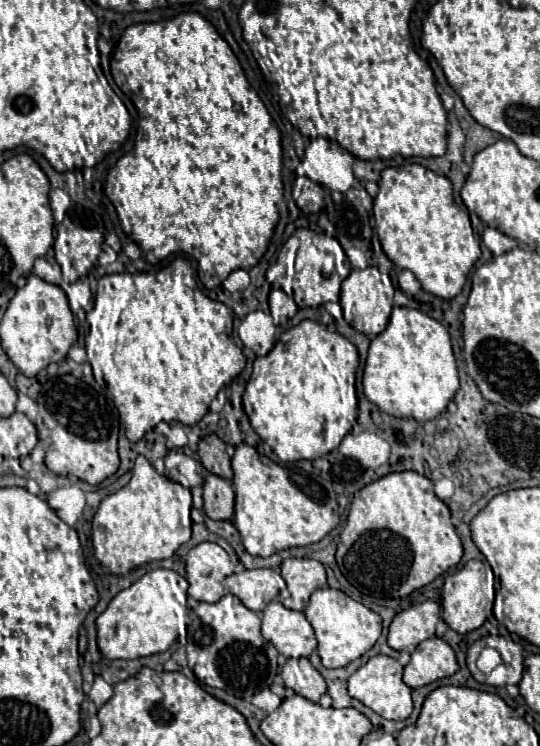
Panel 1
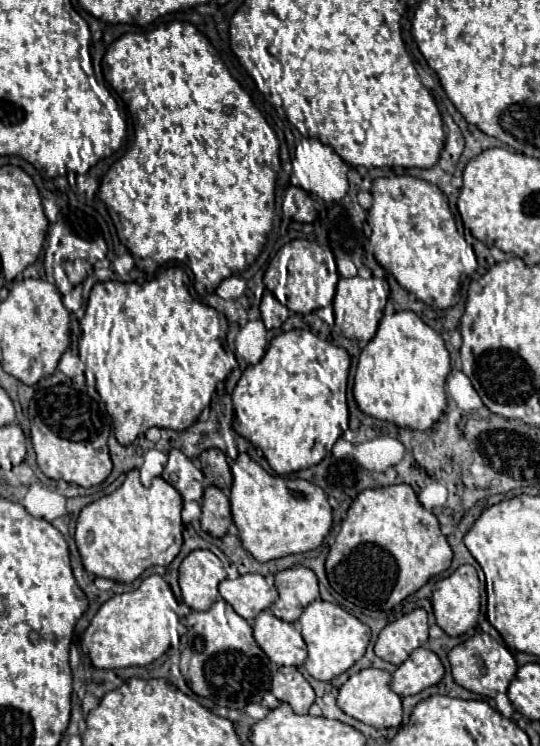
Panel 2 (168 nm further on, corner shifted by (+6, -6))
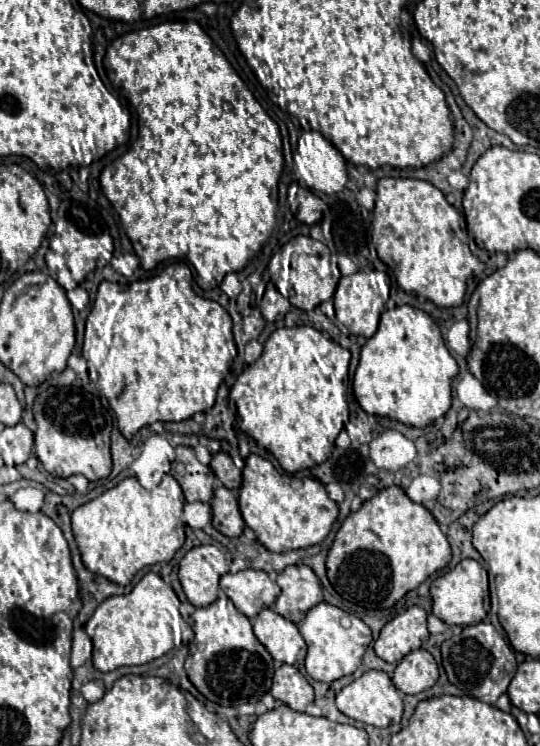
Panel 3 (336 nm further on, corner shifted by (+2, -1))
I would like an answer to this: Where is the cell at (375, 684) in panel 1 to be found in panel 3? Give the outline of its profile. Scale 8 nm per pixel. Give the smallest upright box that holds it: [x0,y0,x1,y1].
[337,671,403,727]

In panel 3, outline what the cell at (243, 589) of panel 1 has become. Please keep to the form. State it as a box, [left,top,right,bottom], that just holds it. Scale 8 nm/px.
[221,569,281,619]

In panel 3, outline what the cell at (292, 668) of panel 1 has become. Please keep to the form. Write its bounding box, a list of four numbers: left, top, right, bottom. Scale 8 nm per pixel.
[271,665,315,711]

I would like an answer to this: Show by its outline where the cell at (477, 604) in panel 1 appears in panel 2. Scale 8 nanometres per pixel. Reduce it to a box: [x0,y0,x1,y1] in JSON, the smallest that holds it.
[433,565,481,636]

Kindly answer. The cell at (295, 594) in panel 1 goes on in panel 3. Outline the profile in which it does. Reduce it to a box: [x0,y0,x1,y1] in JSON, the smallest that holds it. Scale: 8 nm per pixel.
[274,565,323,623]

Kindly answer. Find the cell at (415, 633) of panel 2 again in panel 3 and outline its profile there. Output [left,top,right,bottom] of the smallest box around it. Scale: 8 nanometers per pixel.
[375,607,429,663]

